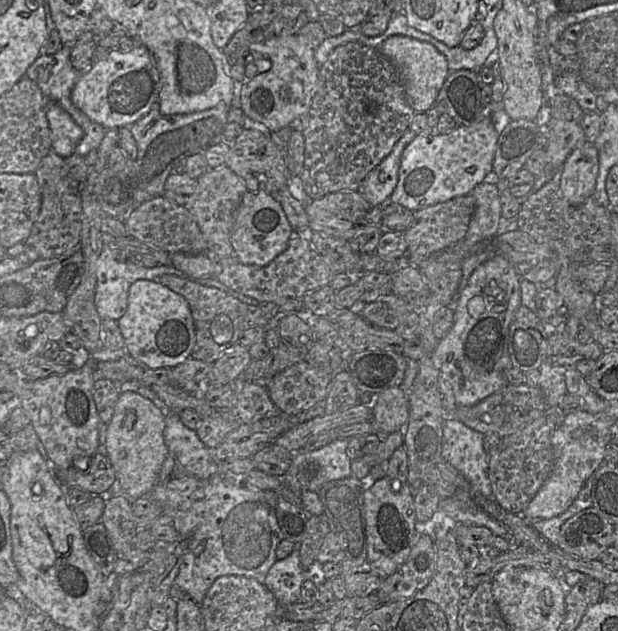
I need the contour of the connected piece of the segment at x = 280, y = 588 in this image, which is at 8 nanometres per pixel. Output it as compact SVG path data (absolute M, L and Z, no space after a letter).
M298 546L284 559L278 559L269 569L264 585L274 594L280 606L301 601L301 585L306 580Z

